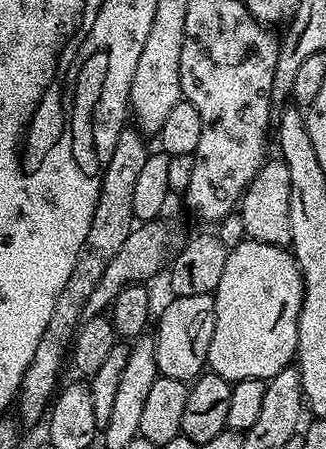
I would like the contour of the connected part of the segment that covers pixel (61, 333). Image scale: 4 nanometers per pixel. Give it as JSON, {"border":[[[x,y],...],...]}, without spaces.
{"border":[[[123,128],[116,140],[116,148],[112,148],[112,156],[106,162],[100,184],[100,196],[96,200],[96,212],[92,216],[84,248],[72,268],[72,276],[68,276],[68,284],[64,284],[64,292],[60,292],[56,300],[56,308],[52,308],[48,328],[44,328],[44,336],[40,336],[40,344],[36,344],[32,364],[28,364],[22,377],[22,387],[18,389],[16,414],[23,427],[34,426],[41,418],[43,421],[47,417],[60,386],[58,377],[62,374],[62,365],[64,367],[67,365],[70,347],[74,344],[74,333],[83,321],[84,304],[92,288],[96,288],[100,276],[104,276],[108,260],[112,260],[112,256],[120,252],[120,244],[128,240],[131,230],[136,225],[132,212],[132,191],[136,188],[136,179],[140,177],[148,153],[145,141],[147,142],[147,139],[137,129]]]}

